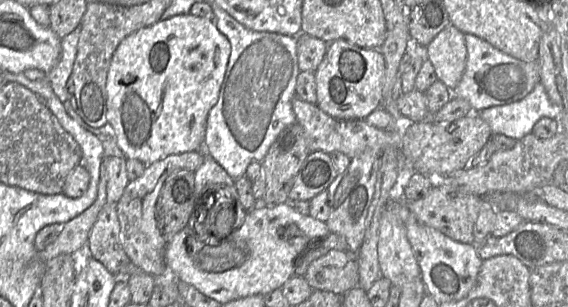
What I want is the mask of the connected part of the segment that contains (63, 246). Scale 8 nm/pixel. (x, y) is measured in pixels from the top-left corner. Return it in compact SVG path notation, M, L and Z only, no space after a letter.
M102 161L98 194L94 203L84 212L64 223L57 238L43 250L38 251L34 259L47 263L61 254L70 254L79 259L90 257L86 252L86 244L99 212L107 203L107 182L108 173Z

